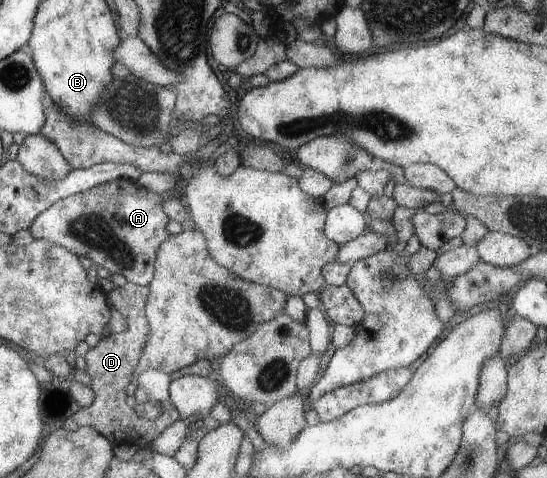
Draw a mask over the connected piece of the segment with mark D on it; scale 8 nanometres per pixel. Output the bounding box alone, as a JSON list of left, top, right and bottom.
[64,282,181,448]

